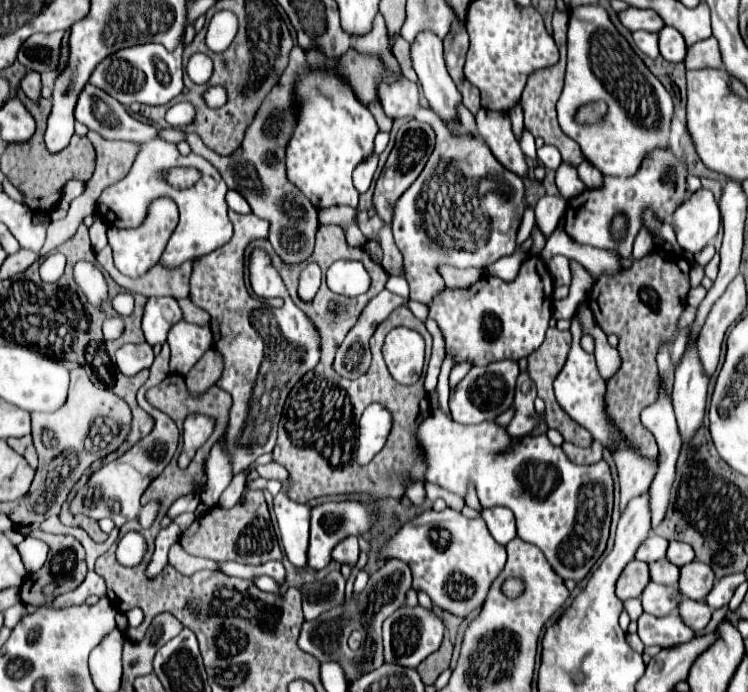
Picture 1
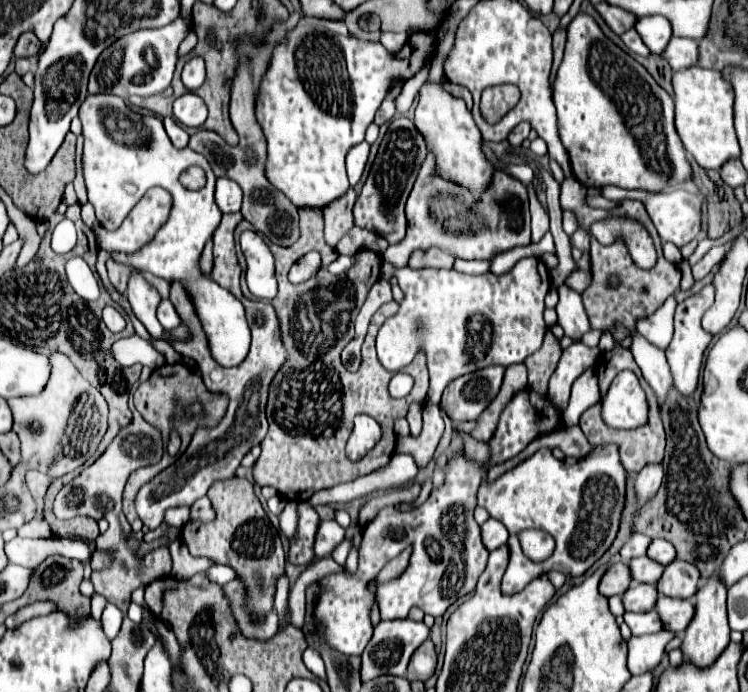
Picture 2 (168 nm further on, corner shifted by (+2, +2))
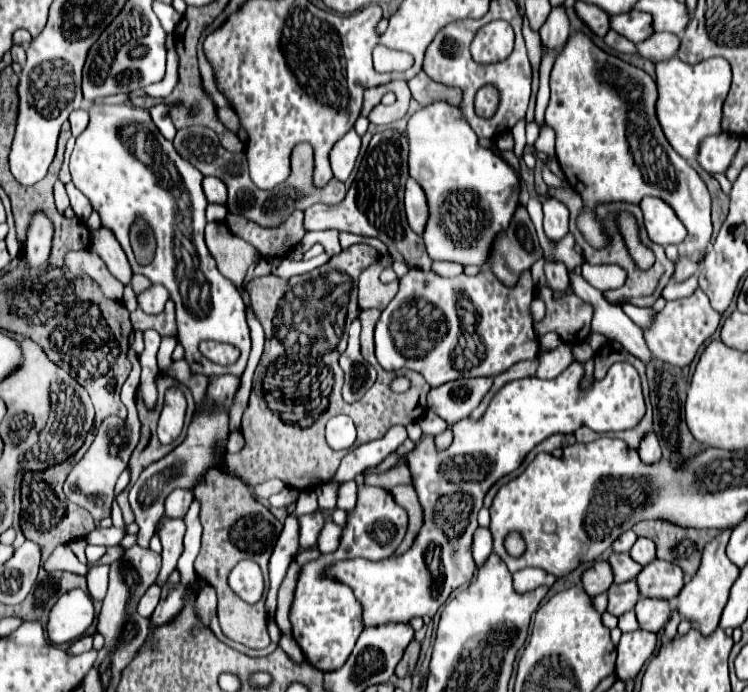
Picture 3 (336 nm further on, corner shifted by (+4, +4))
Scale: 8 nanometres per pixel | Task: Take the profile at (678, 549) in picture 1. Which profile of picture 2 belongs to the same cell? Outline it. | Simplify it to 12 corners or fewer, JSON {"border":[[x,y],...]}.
{"border":[[653,539],[647,557],[667,565],[675,559],[675,549],[663,539]]}

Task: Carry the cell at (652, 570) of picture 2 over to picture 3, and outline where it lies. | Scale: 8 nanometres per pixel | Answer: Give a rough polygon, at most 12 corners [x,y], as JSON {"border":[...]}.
{"border":[[613,553],[609,563],[615,583],[625,583],[641,573],[629,553]]}

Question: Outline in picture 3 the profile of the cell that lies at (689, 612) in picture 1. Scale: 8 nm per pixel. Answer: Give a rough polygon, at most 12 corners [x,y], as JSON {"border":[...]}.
{"border":[[643,597],[635,605],[641,629],[659,633],[671,619],[669,601]]}

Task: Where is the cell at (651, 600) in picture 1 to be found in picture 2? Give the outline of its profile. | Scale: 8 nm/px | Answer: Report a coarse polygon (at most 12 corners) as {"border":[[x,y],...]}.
{"border":[[647,583],[623,593],[625,611],[655,609],[657,591]]}

